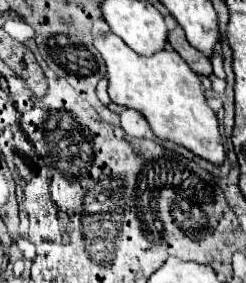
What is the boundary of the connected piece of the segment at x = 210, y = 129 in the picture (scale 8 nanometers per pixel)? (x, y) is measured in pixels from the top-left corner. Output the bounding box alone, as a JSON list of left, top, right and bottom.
[93,33,225,165]

